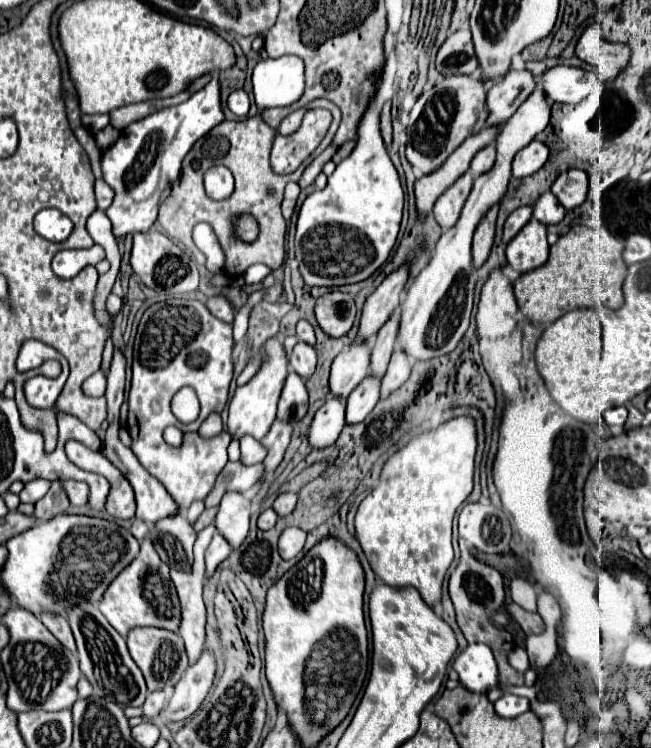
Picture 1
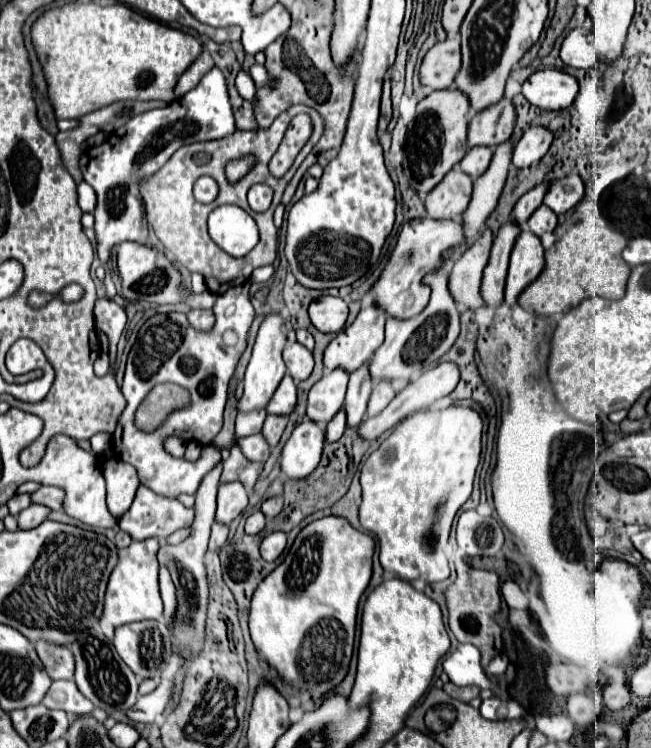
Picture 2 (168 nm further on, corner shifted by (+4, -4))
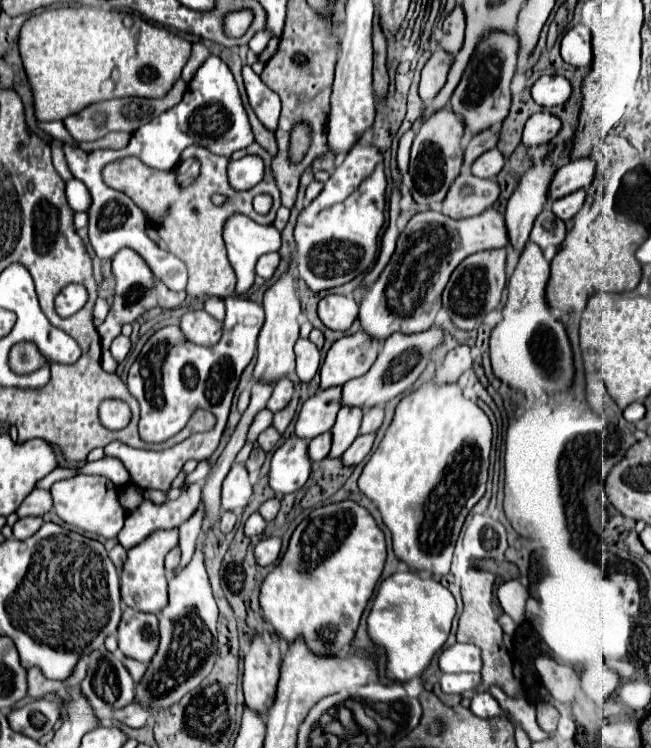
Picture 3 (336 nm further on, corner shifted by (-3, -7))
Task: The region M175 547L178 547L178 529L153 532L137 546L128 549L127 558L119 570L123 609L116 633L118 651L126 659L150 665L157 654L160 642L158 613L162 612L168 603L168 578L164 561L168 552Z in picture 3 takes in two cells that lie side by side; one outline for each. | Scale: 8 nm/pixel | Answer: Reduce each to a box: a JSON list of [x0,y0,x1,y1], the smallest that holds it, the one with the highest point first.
[[119,529,178,615],[118,606,160,665]]

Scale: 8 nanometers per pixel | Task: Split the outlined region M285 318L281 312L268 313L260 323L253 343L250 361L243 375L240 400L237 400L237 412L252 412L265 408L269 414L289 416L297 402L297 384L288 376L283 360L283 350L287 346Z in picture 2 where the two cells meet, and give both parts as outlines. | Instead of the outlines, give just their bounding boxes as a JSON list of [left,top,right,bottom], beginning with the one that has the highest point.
[[237,312,287,412],[265,374,297,416]]

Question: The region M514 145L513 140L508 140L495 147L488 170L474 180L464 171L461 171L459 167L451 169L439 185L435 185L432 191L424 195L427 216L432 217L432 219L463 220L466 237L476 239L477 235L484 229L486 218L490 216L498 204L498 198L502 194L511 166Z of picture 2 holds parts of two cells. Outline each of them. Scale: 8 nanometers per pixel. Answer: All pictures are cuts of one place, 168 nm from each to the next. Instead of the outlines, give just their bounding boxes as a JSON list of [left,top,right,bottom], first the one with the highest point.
[[461,140,514,239],[424,167,472,220]]

